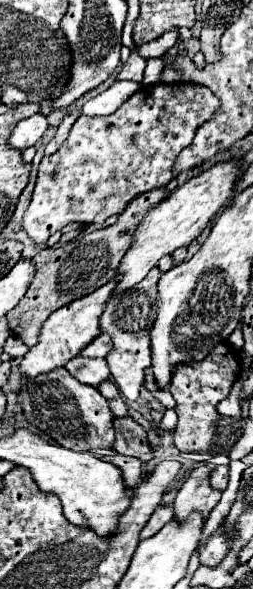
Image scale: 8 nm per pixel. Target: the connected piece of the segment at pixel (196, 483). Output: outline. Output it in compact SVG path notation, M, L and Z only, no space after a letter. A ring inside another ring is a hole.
M206 464L190 472L188 480L182 484L174 500L174 512L178 518L186 518L190 512L200 512L206 518L210 510L218 504L222 492L210 488L210 482L208 482L210 472L212 472L212 466L206 466Z

